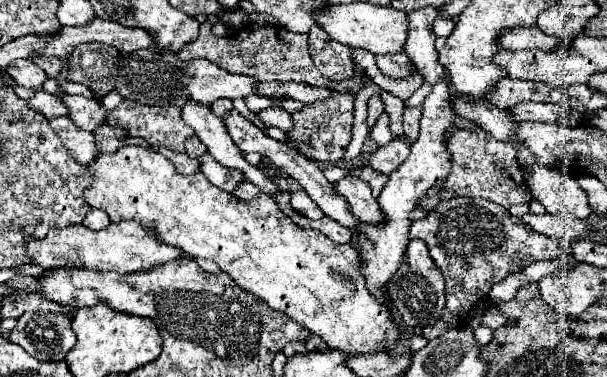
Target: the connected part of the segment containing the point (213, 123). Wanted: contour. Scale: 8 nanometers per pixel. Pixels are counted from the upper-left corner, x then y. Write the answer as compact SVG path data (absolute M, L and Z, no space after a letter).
M186 100L180 116L188 126L194 128L196 136L206 144L208 154L212 154L212 158L216 162L220 162L222 166L228 166L228 168L242 170L246 180L258 184L262 188L262 192L266 192L266 194L272 194L278 190L278 186L268 176L264 176L260 168L250 166L242 158L240 150L236 148L236 144L228 136L222 118L218 118L210 110L208 104L196 104L196 100Z

